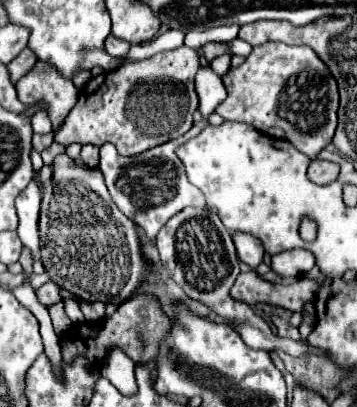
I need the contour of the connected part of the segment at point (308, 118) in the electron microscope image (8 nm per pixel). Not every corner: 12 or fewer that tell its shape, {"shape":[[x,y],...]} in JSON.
{"shape":[[256,45],[216,113],[312,159],[338,87],[310,47]]}

